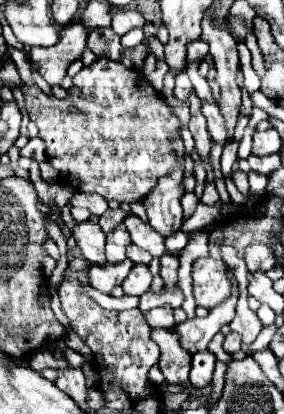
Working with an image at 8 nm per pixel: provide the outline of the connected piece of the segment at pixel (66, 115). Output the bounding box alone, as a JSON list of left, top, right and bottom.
[22,58,180,204]

